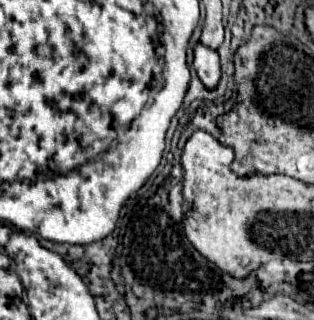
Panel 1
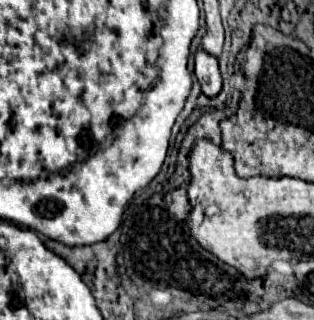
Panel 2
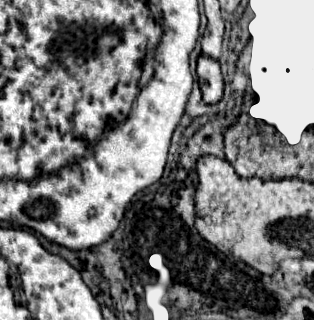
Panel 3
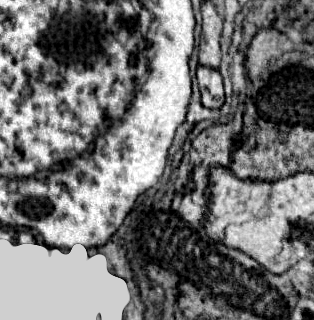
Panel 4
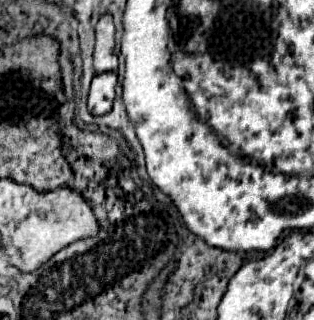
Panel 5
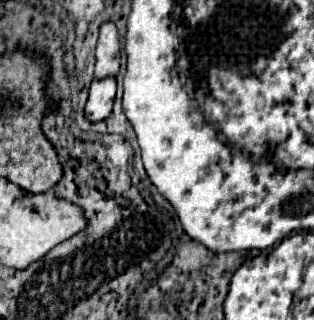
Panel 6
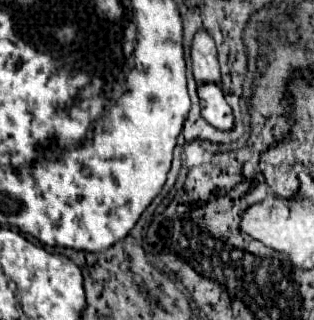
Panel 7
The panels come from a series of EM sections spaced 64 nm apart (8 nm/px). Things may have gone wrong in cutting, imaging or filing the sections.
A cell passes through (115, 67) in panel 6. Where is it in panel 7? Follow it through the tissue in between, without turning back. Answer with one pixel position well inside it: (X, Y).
(206, 69)

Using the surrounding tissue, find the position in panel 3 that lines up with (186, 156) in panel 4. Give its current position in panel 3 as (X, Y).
(186, 157)

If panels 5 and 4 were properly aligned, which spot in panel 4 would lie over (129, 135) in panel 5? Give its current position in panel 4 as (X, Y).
(184, 135)

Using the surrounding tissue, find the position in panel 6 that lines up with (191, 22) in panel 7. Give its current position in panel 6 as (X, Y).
(122, 22)

